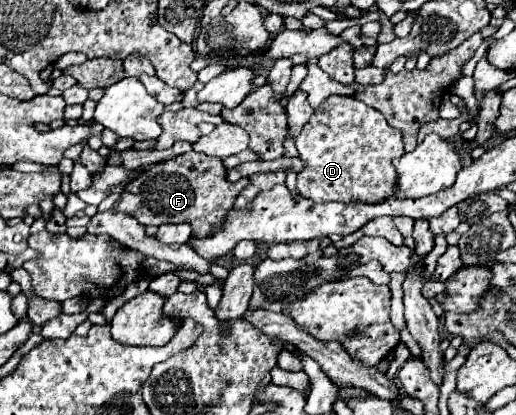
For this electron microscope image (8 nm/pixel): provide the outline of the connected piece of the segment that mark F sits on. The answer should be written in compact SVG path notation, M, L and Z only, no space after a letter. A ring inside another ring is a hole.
M188 152L180 154L172 160L158 162L144 170L138 178L134 178L130 184L126 184L124 192L120 194L118 202L114 204L114 212L126 212L132 214L140 224L148 226L162 226L162 224L180 224L180 222L194 222L198 220L200 224L192 224L198 230L192 230L194 238L208 238L214 232L218 232L224 222L228 212L232 210L238 194L250 184L248 178L242 178L238 182L228 180L228 170L222 164L220 158L208 156L208 154L198 154L198 152ZM210 224L212 230L202 230L200 226Z

